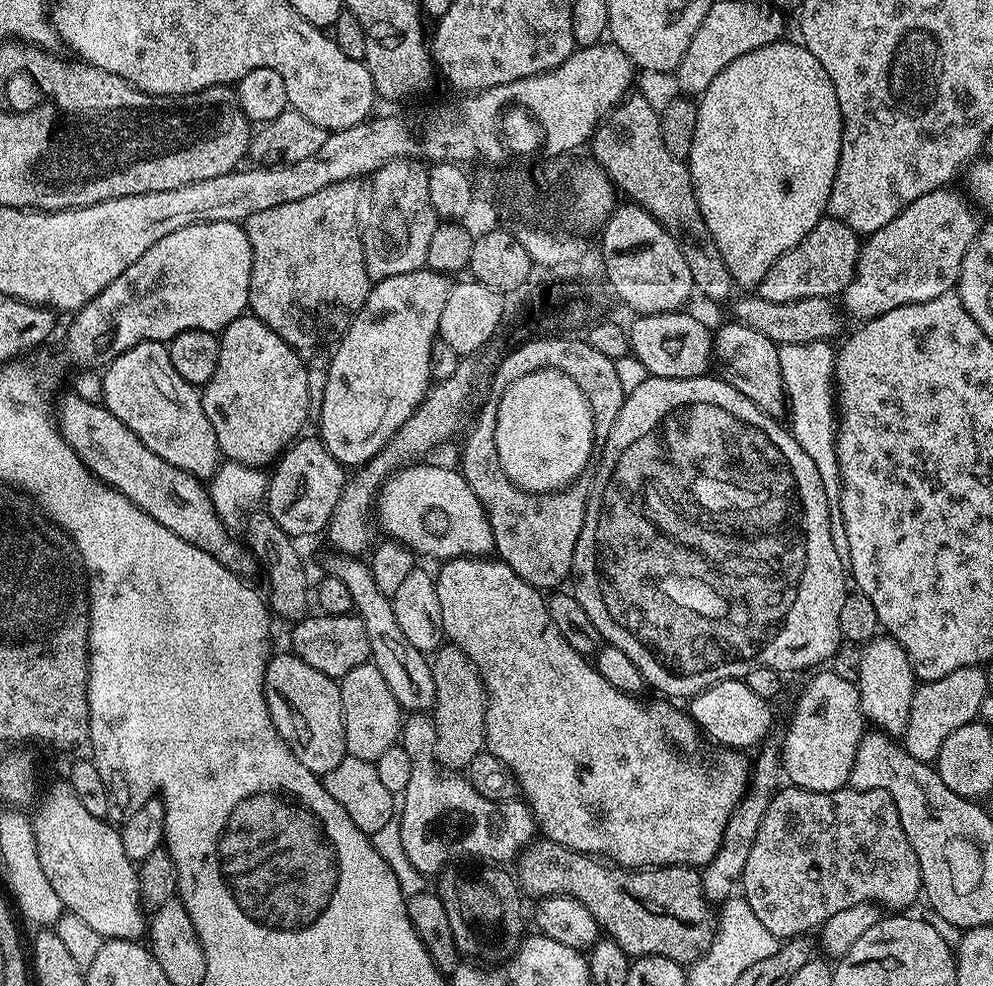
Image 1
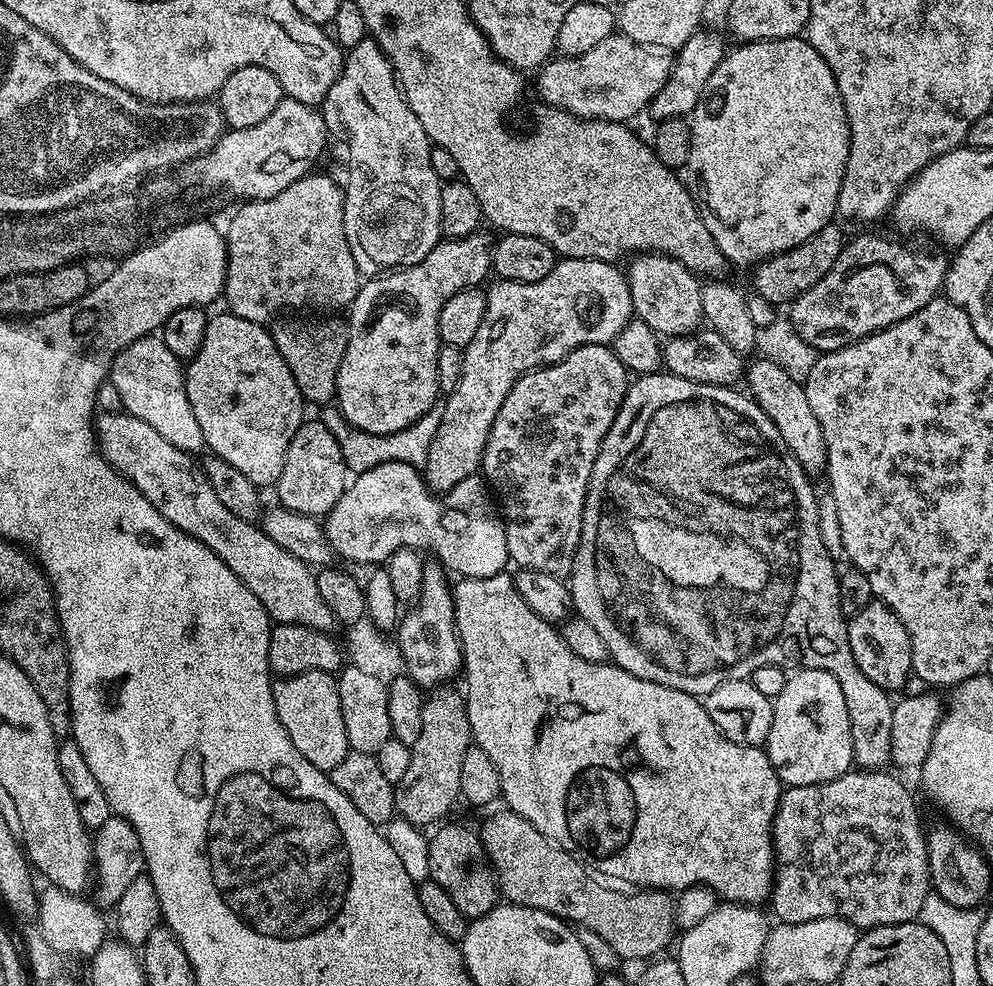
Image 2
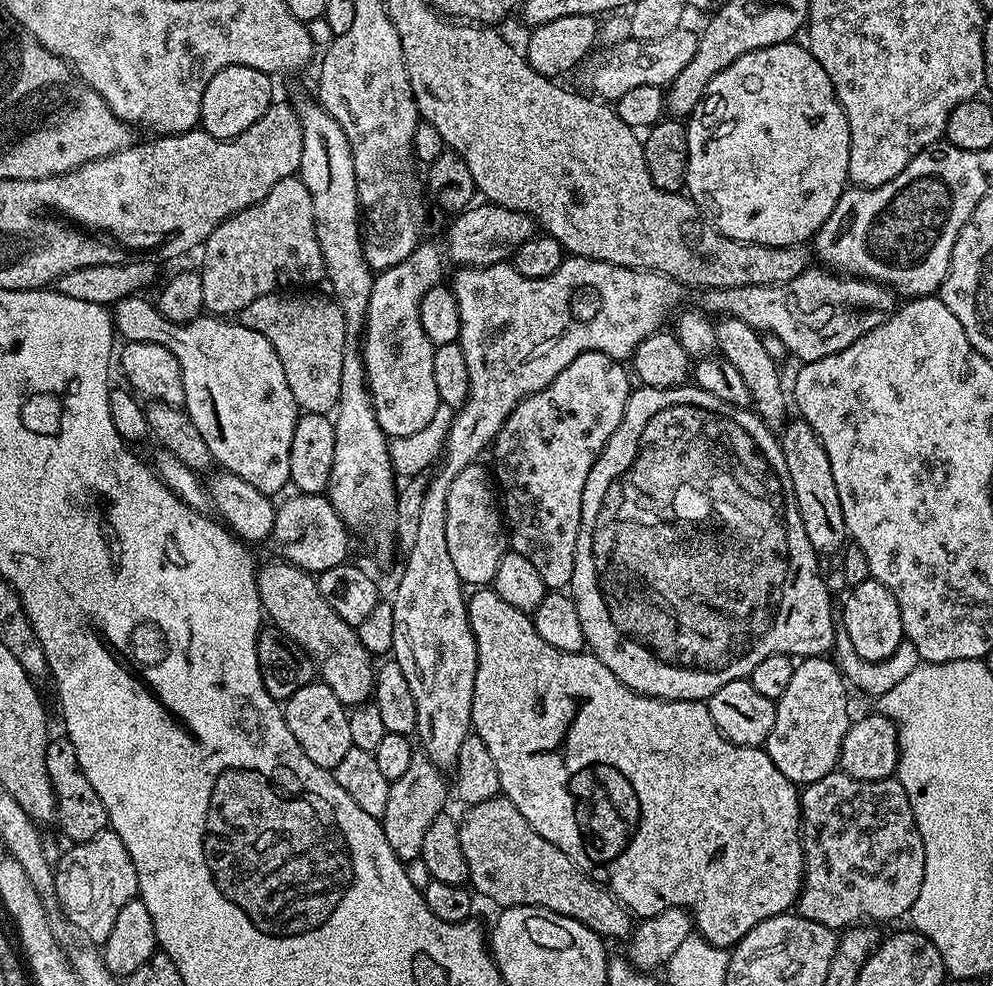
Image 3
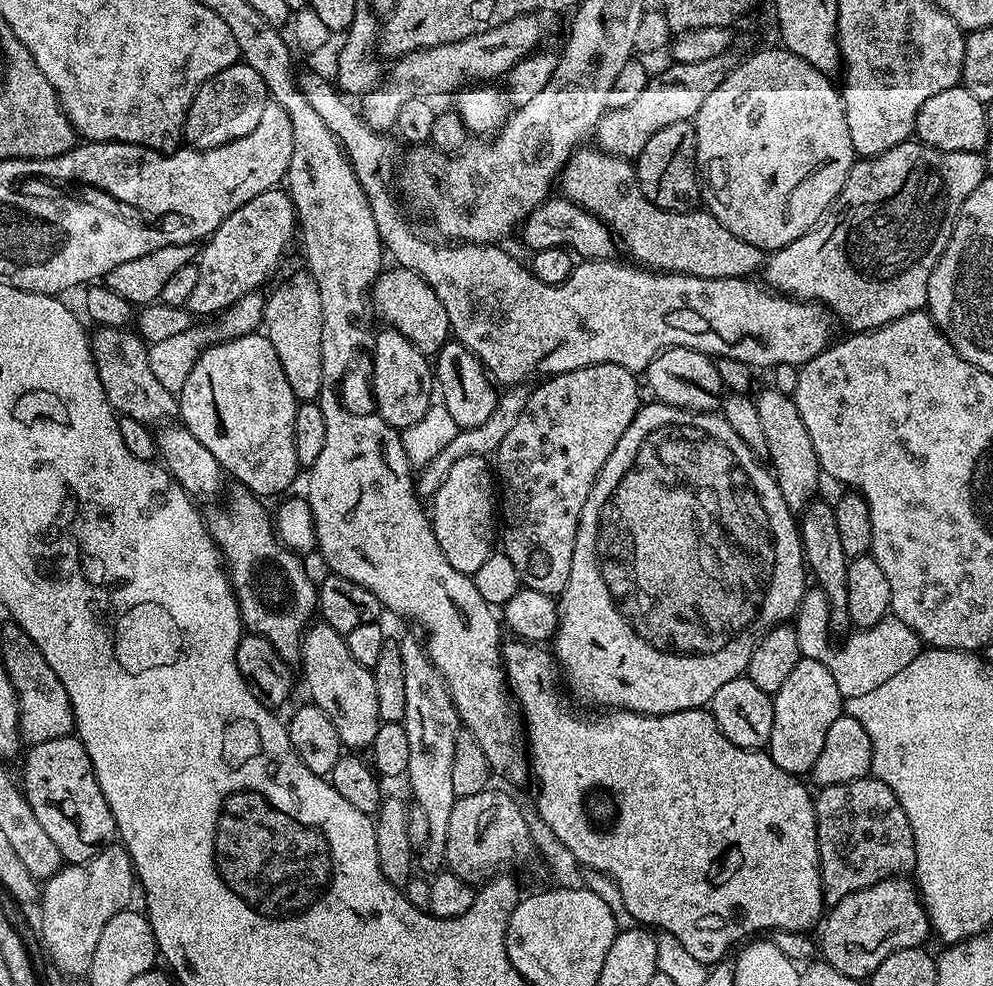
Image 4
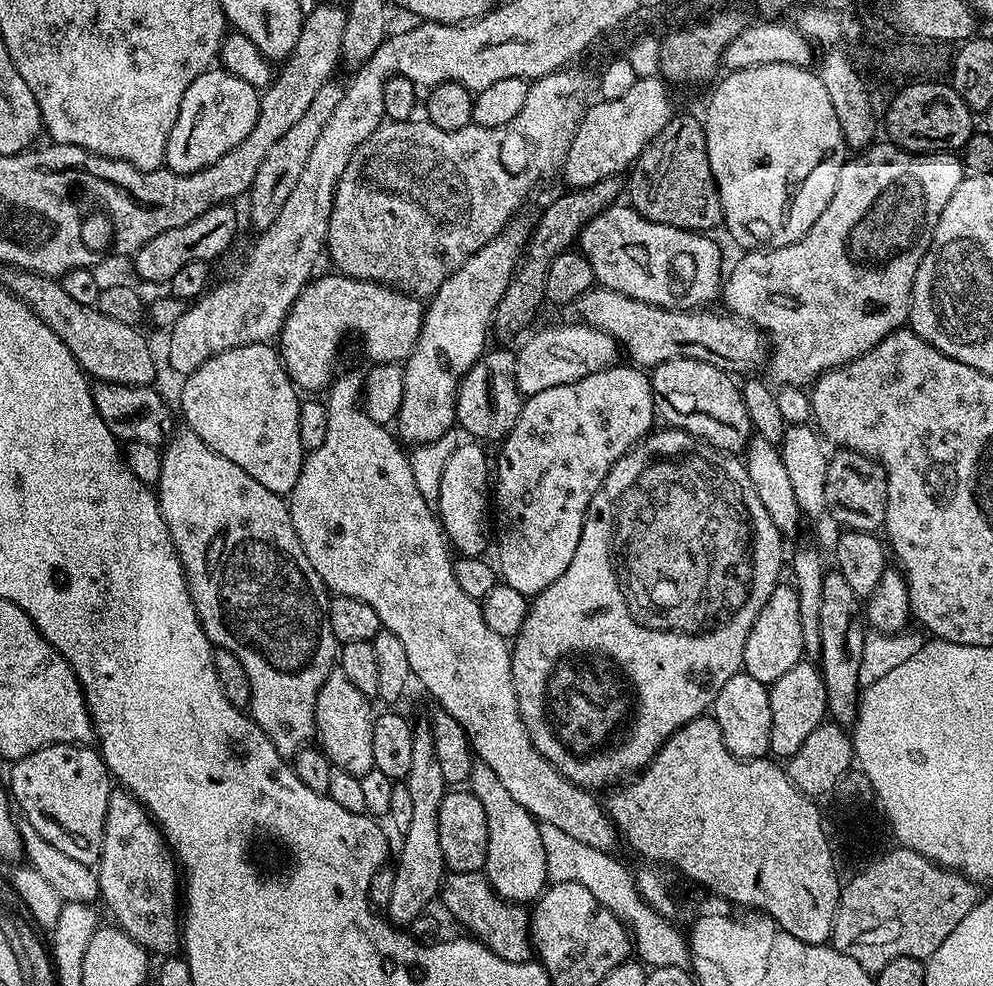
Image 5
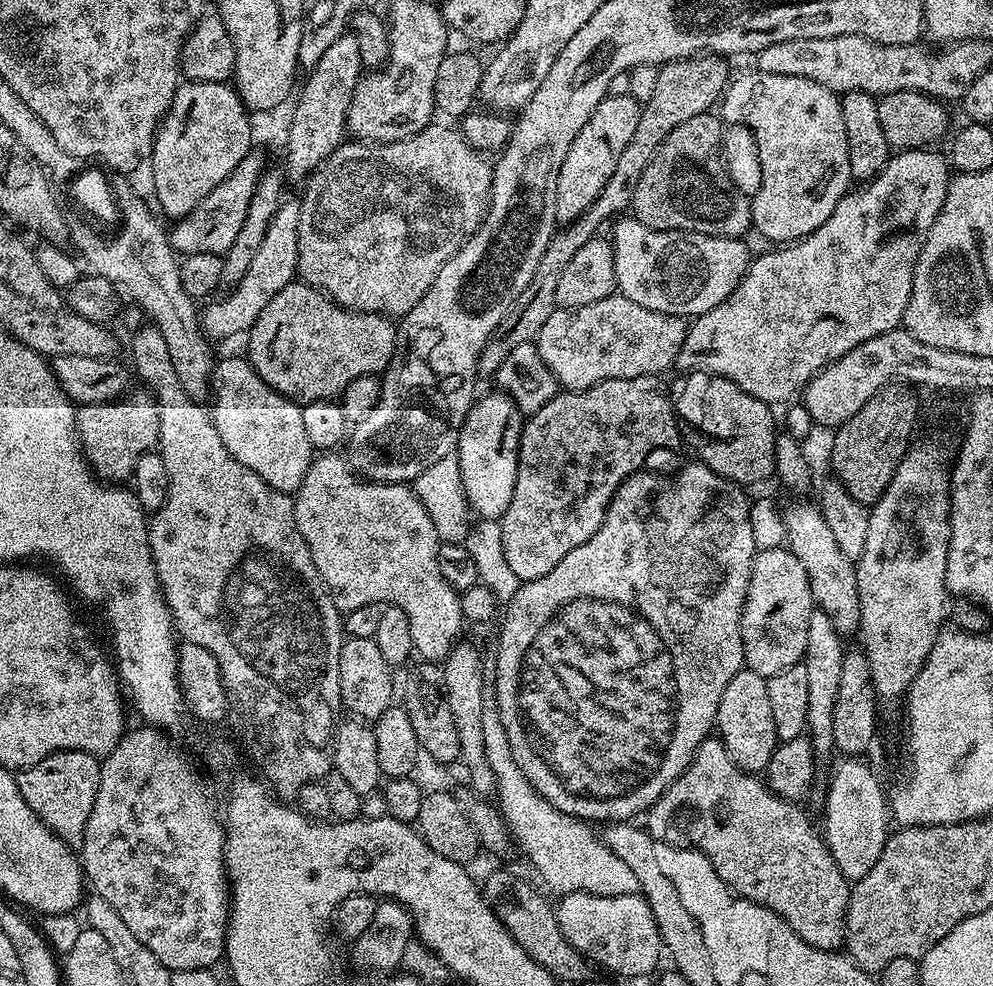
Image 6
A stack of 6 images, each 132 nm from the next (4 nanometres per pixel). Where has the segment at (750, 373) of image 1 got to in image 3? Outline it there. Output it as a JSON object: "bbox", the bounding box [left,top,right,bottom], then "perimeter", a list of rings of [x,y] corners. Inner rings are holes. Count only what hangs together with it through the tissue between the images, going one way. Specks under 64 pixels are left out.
{"bbox":[779,418,848,554],"perimeter":[[[792,418],[779,433],[782,458],[786,458],[786,470],[790,470],[790,486],[798,502],[798,514],[802,514],[802,526],[806,526],[806,538],[817,554],[839,553],[845,547],[848,531],[846,518],[842,518],[842,502],[838,502],[838,486],[834,486],[834,474],[830,471],[830,458],[826,458],[826,446],[814,434],[805,420]]]}

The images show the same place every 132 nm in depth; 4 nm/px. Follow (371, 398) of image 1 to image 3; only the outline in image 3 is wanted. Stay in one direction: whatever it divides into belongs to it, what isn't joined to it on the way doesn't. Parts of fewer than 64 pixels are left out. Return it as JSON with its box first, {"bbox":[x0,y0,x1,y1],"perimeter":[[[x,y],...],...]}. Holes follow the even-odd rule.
{"bbox":[362,202,538,438],"perimeter":[[[487,202],[473,203],[465,212],[451,217],[452,225],[444,232],[444,248],[440,244],[421,242],[398,266],[383,269],[373,279],[370,290],[370,306],[366,306],[366,318],[362,333],[362,355],[364,358],[364,374],[368,381],[368,393],[372,395],[372,409],[378,418],[378,426],[382,426],[384,435],[389,438],[414,434],[434,418],[434,410],[441,404],[438,398],[438,386],[434,386],[434,346],[430,338],[426,338],[426,330],[422,330],[420,321],[420,299],[435,284],[441,283],[444,276],[444,256],[455,266],[485,268],[491,264],[503,264],[511,261],[512,256],[531,236],[537,235],[538,225],[525,212],[503,208]]]}

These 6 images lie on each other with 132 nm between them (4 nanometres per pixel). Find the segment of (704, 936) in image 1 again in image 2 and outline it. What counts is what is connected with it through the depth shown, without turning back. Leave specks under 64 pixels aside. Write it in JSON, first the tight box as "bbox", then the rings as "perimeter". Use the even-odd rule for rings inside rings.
{"bbox":[478,811,678,962],"perimeter":[[[503,811],[494,813],[481,828],[478,828],[478,835],[488,855],[488,863],[492,865],[492,870],[496,874],[499,895],[507,903],[542,910],[546,914],[554,914],[569,925],[594,930],[594,934],[599,934],[604,941],[610,942],[614,954],[618,954],[624,962],[627,960],[651,961],[663,953],[660,951],[671,942],[672,935],[674,940],[678,925],[674,900],[669,893],[663,890],[632,890],[629,891],[632,892],[629,896],[623,896],[622,893],[607,888],[612,886],[593,878],[585,865],[544,837],[529,820],[522,818],[517,812]]]}

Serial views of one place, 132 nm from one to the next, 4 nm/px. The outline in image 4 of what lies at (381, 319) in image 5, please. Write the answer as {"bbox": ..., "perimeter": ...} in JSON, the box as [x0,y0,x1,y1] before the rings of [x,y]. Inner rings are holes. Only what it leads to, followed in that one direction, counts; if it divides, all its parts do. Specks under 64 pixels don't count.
{"bbox":[370,266,452,357],"perimeter":[[[399,266],[381,271],[372,283],[370,304],[375,315],[385,321],[387,327],[401,332],[423,356],[435,357],[440,347],[449,343],[452,327],[450,318],[446,318],[446,306],[442,306],[442,298],[430,290],[430,286],[414,270],[406,270]]]}

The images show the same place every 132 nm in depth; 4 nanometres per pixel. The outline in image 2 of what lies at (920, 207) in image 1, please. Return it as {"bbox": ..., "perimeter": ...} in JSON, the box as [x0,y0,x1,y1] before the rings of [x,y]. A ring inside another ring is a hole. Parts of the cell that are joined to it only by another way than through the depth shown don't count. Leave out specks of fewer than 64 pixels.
{"bbox":[787,236,950,354],"perimeter":[[[856,236],[853,240],[851,237],[826,278],[814,282],[806,294],[792,301],[787,319],[809,347],[820,354],[881,332],[937,299],[950,263],[949,257],[940,252],[927,252],[888,236]]]}

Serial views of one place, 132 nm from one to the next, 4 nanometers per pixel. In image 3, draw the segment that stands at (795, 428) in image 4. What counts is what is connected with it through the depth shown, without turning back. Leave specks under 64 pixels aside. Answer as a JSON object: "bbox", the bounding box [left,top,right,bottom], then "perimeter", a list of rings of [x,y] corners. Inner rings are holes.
{"bbox":[715,316,790,430],"perimeter":[[[726,316],[715,321],[716,333],[718,334],[719,355],[731,362],[742,374],[746,381],[746,390],[750,390],[752,399],[751,407],[757,416],[773,430],[783,429],[790,413],[790,396],[782,388],[780,381],[781,365],[765,351],[762,346],[762,335],[756,329],[751,328],[746,322],[742,322],[733,316]]]}

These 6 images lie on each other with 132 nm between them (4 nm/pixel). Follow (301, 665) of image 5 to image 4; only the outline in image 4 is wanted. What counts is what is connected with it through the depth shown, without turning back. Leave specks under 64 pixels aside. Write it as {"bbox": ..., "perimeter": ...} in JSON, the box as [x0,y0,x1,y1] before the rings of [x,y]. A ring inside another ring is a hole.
{"bbox":[207,486,318,661],"perimeter":[[[243,486],[233,487],[228,496],[228,504],[207,513],[208,533],[219,548],[223,563],[226,565],[228,580],[232,583],[232,592],[236,595],[241,625],[251,635],[264,636],[272,643],[274,650],[284,660],[295,661],[300,654],[300,641],[313,623],[318,612],[318,588],[308,577],[299,555],[292,551],[279,539],[276,532],[273,513],[263,499],[255,492]]]}

